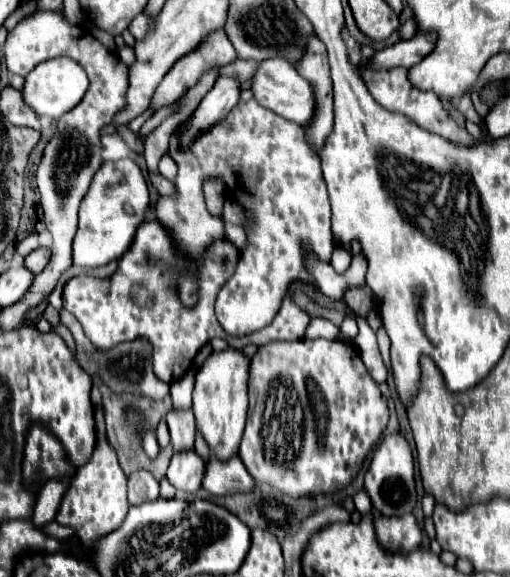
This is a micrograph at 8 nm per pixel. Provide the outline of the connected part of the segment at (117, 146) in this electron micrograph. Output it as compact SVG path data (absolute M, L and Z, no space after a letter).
M101 132L101 144L103 161L135 156L135 153L128 150L127 147L125 148L117 132L114 132L114 134L104 134L104 136L102 136Z

